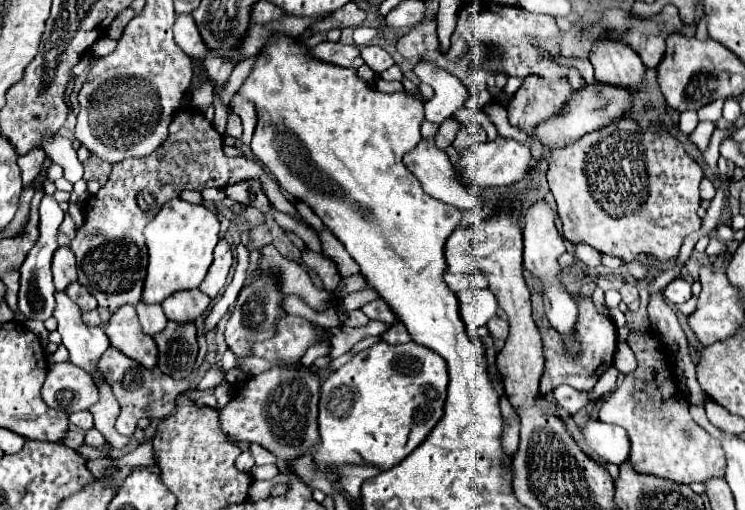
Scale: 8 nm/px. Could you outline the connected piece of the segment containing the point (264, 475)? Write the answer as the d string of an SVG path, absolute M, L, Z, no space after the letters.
M265 465L265 467L251 467L251 477L253 479L273 479L273 477L277 477L279 475L279 471L277 471L277 467L275 465Z

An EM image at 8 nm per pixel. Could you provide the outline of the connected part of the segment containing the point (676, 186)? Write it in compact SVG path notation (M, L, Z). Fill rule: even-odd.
M621 119L615 125L593 131L579 141L549 153L547 183L557 201L563 235L571 243L587 243L599 253L633 261L637 255L657 255L661 261L679 255L687 235L701 229L697 209L701 207L699 183L705 175L703 163L695 161L683 143L669 129L649 131L635 119Z

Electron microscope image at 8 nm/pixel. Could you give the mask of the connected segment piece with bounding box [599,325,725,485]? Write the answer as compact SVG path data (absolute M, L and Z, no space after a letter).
M629 325L627 329L627 345L635 353L637 367L625 375L623 383L611 391L607 399L603 399L599 419L621 425L627 431L631 441L629 461L641 475L653 475L681 485L703 483L703 479L709 477L723 477L725 455L721 445L689 415L689 401L677 385L669 349L651 331L637 333Z

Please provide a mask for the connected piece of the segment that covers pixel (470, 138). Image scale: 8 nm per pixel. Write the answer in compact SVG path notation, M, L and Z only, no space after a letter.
M467 125L467 127L461 129L459 135L455 137L453 147L455 147L455 149L463 149L463 147L471 147L471 145L485 143L485 141L487 141L487 135L485 135L485 131L483 131L481 125Z

